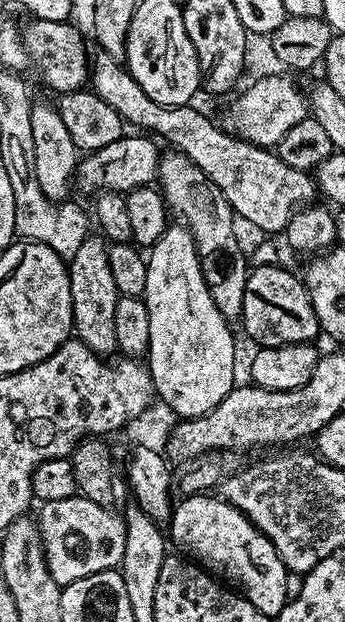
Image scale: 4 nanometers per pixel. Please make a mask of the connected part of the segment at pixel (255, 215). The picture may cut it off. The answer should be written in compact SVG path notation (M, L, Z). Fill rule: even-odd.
M100 52L92 55L91 89L94 94L107 100L107 104L111 104L111 108L115 108L115 112L119 112L119 116L130 127L138 126L141 129L138 131L148 132L158 139L166 138L173 145L170 147L176 153L187 155L205 173L207 180L211 180L211 184L215 184L215 188L219 188L219 192L223 192L227 204L231 204L234 215L240 221L242 218L243 221L250 222L255 229L262 230L265 233L262 235L280 235L284 231L285 225L291 220L293 213L300 210L302 206L312 203L314 201L313 194L318 193L317 183L312 173L291 168L272 149L245 142L226 129L220 130L207 115L200 114L196 110L196 105L160 106L158 102L151 100L151 96L147 96L147 92L143 92L143 88L139 88L139 84L127 73L126 67L118 59Z

